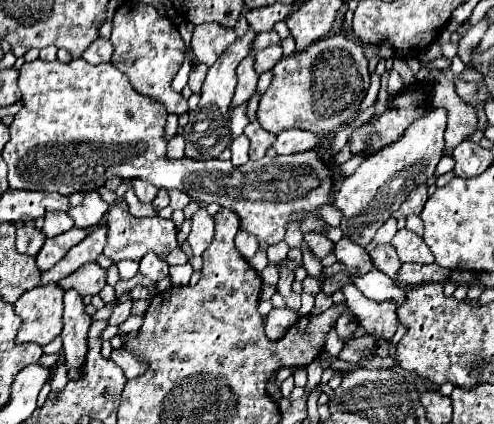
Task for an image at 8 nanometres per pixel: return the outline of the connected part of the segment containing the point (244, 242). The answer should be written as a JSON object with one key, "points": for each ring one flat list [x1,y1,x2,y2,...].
{"points":[[239,231,237,237,235,237,235,247,237,247,237,251,239,251,245,259,251,259,251,257,257,253,259,243,257,243,257,239,255,239,253,235,249,235,249,233,245,233,245,231]]}

